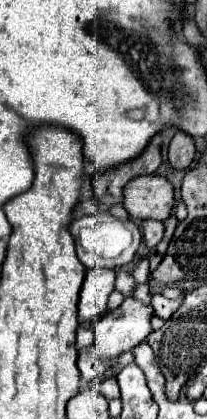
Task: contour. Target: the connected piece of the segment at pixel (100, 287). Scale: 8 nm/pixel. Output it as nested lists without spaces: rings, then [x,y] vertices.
[[[88,269],[84,277],[84,285],[80,291],[80,303],[78,303],[78,317],[80,323],[86,323],[94,319],[96,315],[102,315],[108,311],[108,295],[114,291],[114,269]]]

